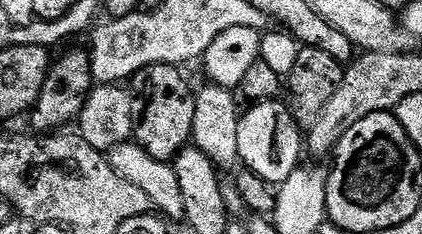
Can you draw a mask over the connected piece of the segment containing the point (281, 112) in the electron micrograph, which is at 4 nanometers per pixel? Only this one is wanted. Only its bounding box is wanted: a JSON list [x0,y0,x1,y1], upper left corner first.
[239,100,303,186]

